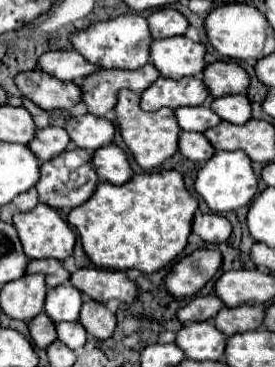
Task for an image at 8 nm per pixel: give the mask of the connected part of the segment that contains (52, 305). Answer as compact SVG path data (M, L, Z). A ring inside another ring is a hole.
M69 282L49 288L47 298L45 298L45 314L53 322L63 322L63 320L77 320L81 310L81 292L71 286Z

